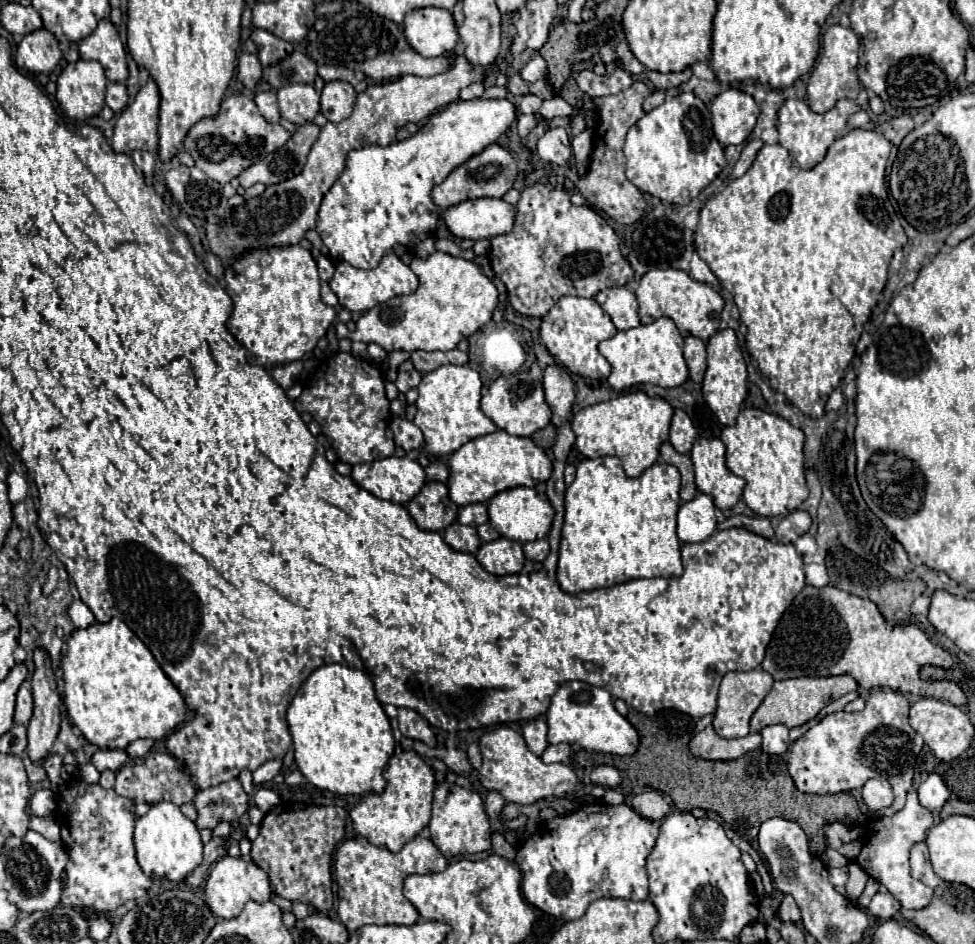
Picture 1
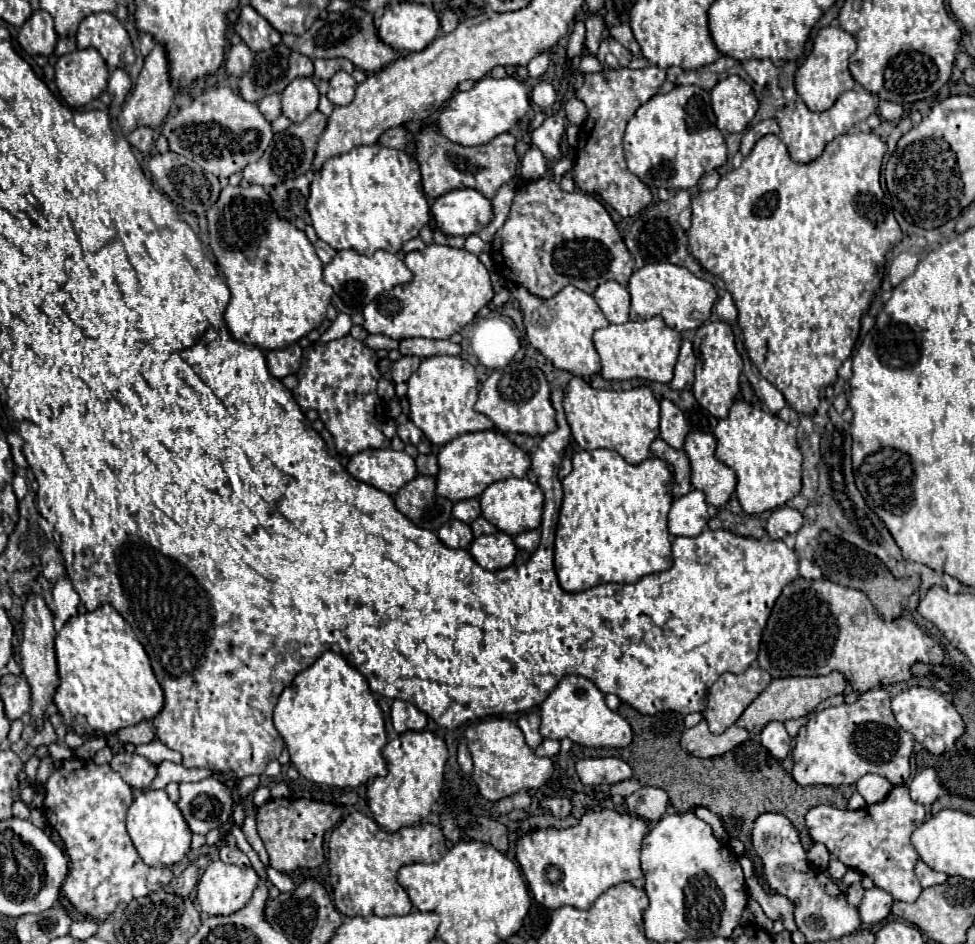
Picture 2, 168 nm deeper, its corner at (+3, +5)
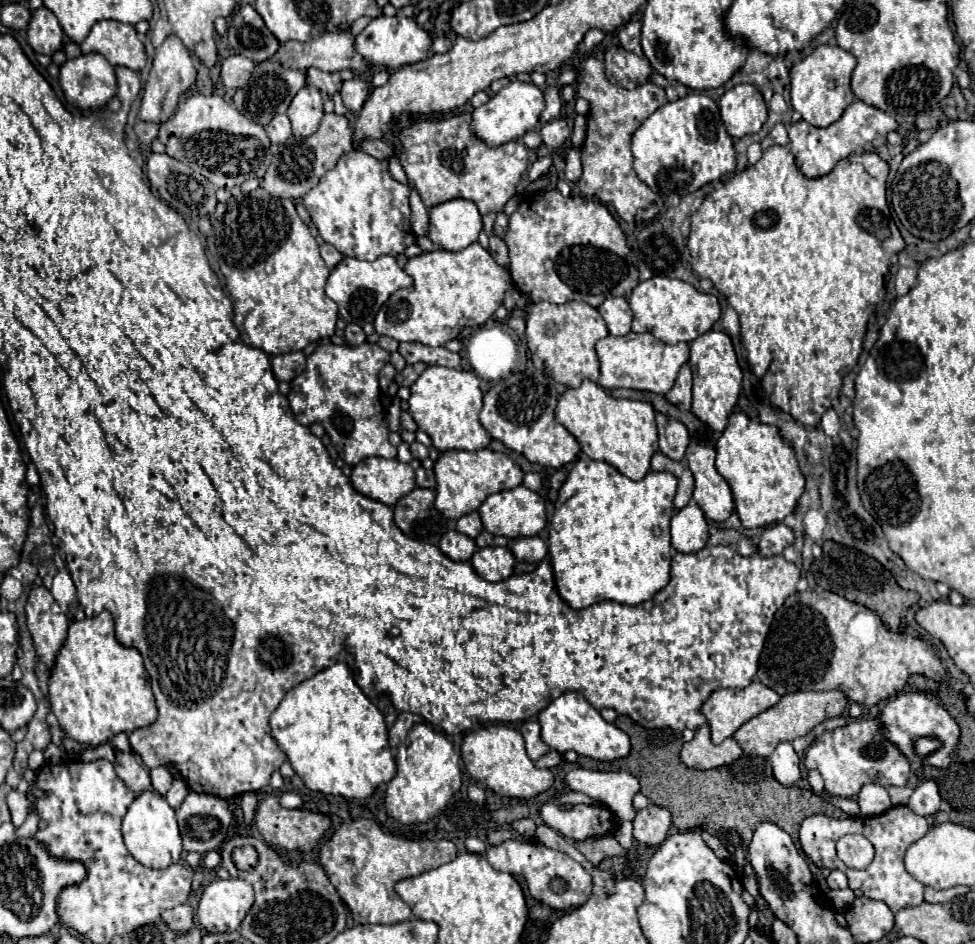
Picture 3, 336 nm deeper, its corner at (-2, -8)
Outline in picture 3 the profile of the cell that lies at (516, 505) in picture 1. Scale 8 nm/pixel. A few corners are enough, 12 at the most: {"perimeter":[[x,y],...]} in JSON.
{"perimeter":[[528,487],[490,495],[484,529],[508,539],[546,527],[546,503]]}

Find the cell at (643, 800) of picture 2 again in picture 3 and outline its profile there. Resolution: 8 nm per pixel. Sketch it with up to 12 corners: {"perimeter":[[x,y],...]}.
{"perimeter":[[648,805],[636,811],[634,839],[660,845],[672,825],[666,807]]}

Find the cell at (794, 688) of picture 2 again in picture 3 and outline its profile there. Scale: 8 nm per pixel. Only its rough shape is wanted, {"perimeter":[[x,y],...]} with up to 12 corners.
{"perimeter":[[840,689],[798,691],[744,723],[756,757],[846,711]]}

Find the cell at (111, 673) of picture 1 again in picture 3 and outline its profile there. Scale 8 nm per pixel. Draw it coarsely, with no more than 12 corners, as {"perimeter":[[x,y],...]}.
{"perimeter":[[108,611],[70,623],[48,679],[64,733],[86,747],[158,709]]}

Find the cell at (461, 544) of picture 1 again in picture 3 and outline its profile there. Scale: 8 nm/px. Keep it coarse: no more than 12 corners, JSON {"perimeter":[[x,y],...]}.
{"perimeter":[[446,531],[440,549],[452,561],[470,561],[476,543],[458,531]]}

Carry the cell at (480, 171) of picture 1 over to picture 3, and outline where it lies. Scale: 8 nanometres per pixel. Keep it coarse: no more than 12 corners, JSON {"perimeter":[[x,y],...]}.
{"perimeter":[[470,113],[400,131],[424,205],[500,213],[528,169],[520,141],[488,147]]}

